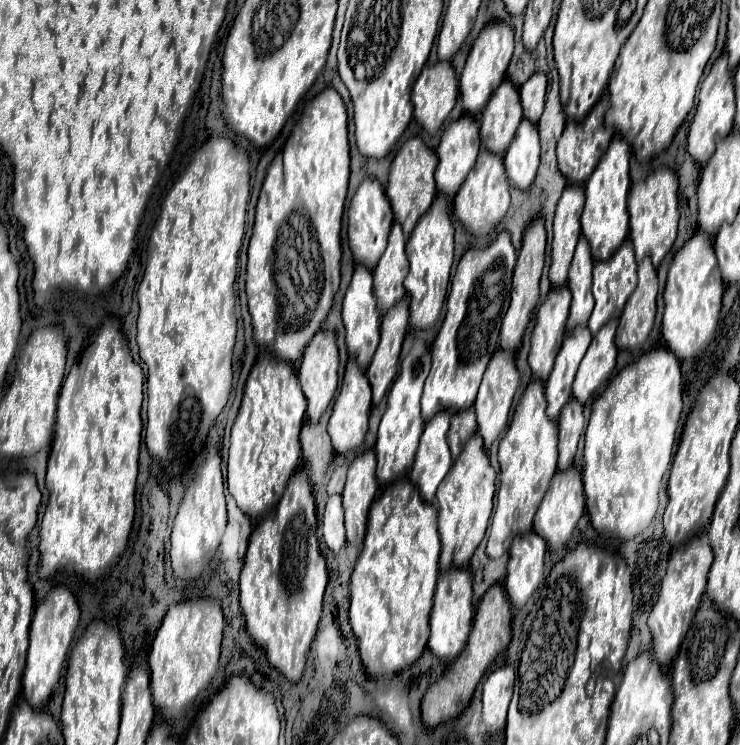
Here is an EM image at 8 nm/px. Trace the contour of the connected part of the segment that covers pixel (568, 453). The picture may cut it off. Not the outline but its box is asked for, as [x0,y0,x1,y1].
[558,398,584,468]

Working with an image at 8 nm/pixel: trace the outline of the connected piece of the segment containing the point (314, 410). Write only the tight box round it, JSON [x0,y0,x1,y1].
[298,330,338,422]

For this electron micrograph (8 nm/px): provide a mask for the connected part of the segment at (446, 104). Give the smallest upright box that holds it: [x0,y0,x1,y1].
[412,62,458,134]

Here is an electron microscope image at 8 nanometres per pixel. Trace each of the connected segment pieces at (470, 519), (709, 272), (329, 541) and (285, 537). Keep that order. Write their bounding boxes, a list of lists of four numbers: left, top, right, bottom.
[[436,432,496,570],[662,232,724,360],[322,494,346,552],[240,466,326,682]]

